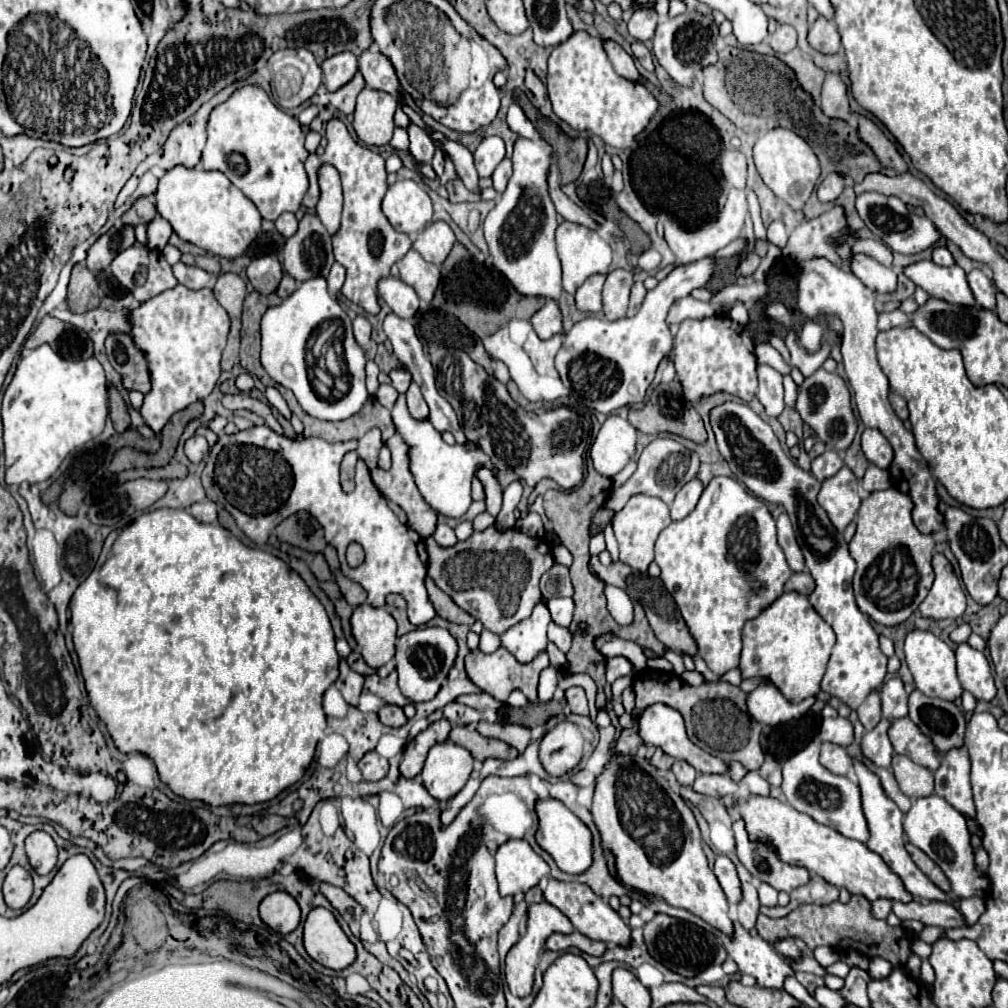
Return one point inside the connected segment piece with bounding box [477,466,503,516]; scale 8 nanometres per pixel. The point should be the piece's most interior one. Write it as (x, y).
(493, 494)

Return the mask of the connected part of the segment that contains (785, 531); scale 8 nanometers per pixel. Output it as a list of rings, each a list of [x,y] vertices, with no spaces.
[[[781,514],[777,518],[777,542],[783,548],[791,570],[793,572],[803,572],[805,570],[805,560],[803,560],[803,554],[801,554],[801,548],[799,548],[797,540],[795,540],[795,532],[793,532],[793,526],[791,526],[791,520],[789,520],[787,514]]]

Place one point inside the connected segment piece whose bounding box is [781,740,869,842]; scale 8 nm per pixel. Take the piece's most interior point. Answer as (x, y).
(835, 801)

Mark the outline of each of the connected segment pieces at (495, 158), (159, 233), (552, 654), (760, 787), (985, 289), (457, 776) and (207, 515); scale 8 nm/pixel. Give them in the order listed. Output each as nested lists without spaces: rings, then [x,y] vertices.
[[[485,136],[473,154],[475,168],[481,178],[491,176],[503,158],[505,158],[505,144],[499,136]]]
[[[155,216],[155,220],[149,224],[147,228],[147,236],[149,236],[149,248],[155,248],[157,252],[161,252],[169,240],[169,236],[173,234],[171,224],[163,218],[163,216]]]
[[[549,642],[546,650],[550,664],[555,668],[565,668],[567,666],[567,660],[564,653],[562,653],[553,643]]]
[[[749,772],[743,780],[741,780],[741,786],[751,792],[751,794],[759,794],[759,796],[767,796],[769,794],[769,784],[767,780],[763,780],[757,772]]]
[[[971,270],[967,274],[967,282],[973,290],[973,296],[977,300],[977,304],[981,308],[987,308],[987,310],[995,310],[995,286],[991,282],[991,278],[983,272],[983,270]]]
[[[443,742],[429,750],[421,776],[427,792],[439,802],[447,802],[465,786],[471,770],[473,756],[467,748],[453,742]]]
[[[197,502],[189,508],[189,512],[199,520],[199,522],[215,522],[217,520],[217,506],[215,502]]]

